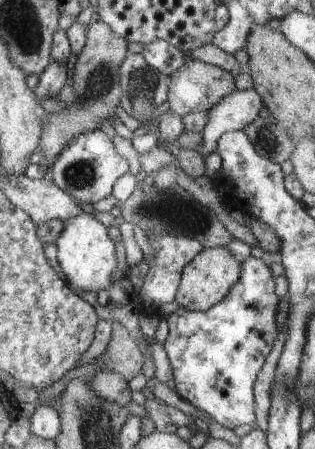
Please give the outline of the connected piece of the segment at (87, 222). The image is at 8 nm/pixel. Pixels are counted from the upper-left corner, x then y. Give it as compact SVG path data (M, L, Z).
M85 212L64 221L64 228L55 242L57 258L65 277L77 290L95 291L108 289L119 275L116 247L110 239L108 227L96 220L94 214Z

